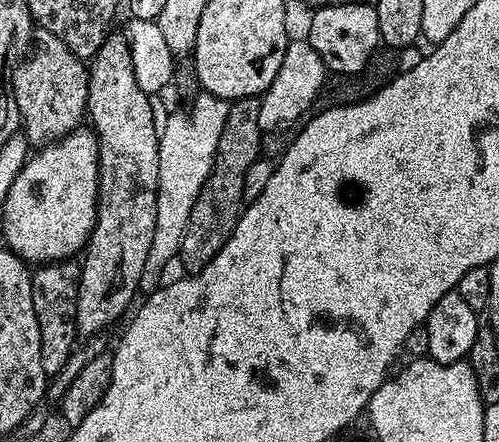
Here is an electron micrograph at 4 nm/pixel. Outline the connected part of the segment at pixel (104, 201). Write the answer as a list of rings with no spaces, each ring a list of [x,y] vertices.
[[[109,34],[104,40],[102,49],[90,61],[88,67],[88,109],[87,114],[90,116],[91,130],[96,136],[96,142],[100,145],[100,199],[96,203],[96,224],[92,230],[92,236],[88,238],[88,245],[82,252],[82,262],[80,263],[80,284],[74,289],[74,328],[77,336],[96,337],[107,329],[111,323],[119,321],[124,310],[128,306],[133,306],[132,298],[138,295],[140,291],[140,278],[146,269],[146,257],[150,257],[150,245],[154,245],[154,225],[158,217],[158,145],[160,144],[160,132],[158,130],[158,119],[156,123],[156,111],[152,108],[153,100],[134,81],[134,61],[130,57],[128,40],[123,34]]]

